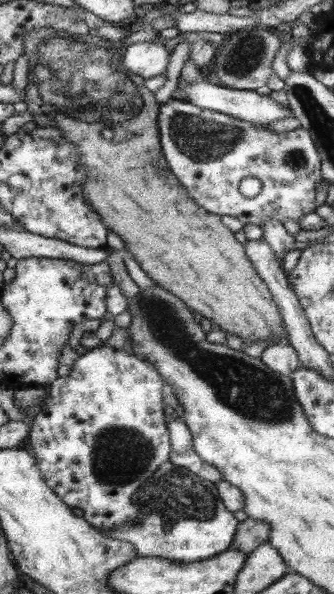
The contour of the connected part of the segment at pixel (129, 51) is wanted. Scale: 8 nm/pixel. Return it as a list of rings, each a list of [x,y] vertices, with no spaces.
[[[98,36],[100,43],[108,51],[117,52],[117,60],[121,60],[126,72],[137,74],[143,79],[165,75],[170,53],[162,43],[135,42],[129,46],[116,48],[110,40]]]

